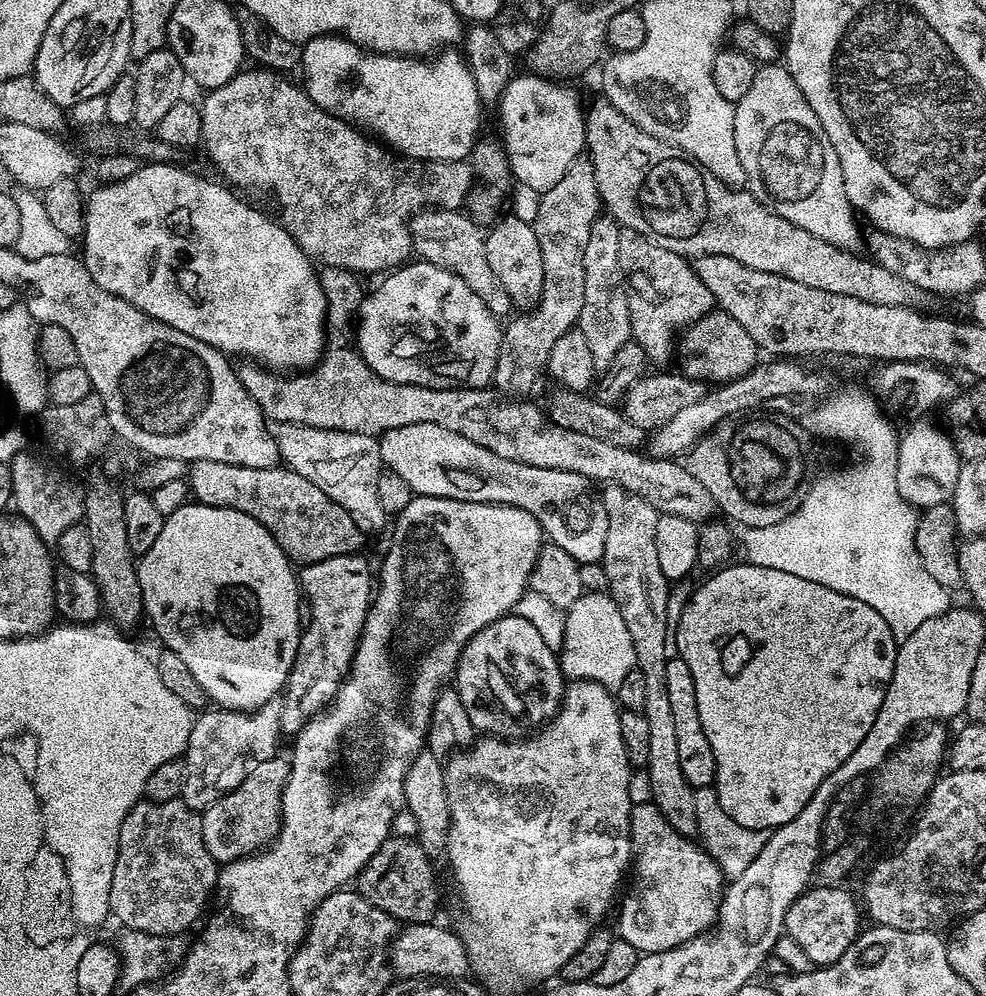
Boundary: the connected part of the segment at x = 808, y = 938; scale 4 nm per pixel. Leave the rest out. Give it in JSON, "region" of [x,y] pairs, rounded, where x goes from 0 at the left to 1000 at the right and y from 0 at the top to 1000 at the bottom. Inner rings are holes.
{"region":[[[856,890],[831,891],[820,891],[801,914],[797,914],[795,934],[801,943],[813,950],[813,954],[817,954],[817,962],[822,962],[825,969],[839,970],[850,967],[858,957],[865,955],[874,935],[874,912],[869,901],[867,904]]]}

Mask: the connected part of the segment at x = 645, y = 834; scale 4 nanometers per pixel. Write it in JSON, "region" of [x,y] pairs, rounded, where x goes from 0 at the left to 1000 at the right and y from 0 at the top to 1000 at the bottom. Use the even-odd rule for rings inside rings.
{"region":[[[660,805],[642,806],[639,817],[639,837],[641,838],[641,858],[645,885],[641,888],[641,897],[628,909],[628,943],[639,946],[650,958],[670,956],[692,950],[705,940],[713,940],[730,923],[730,907],[734,904],[736,881],[726,864],[714,854],[705,842],[688,837],[680,825],[675,825],[667,809]]]}

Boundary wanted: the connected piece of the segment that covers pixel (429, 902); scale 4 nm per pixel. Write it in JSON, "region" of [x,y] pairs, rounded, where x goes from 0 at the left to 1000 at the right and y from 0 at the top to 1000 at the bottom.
{"region":[[[395,838],[379,857],[379,861],[371,865],[371,869],[365,874],[363,881],[363,895],[371,902],[371,906],[383,910],[383,914],[387,914],[392,920],[398,920],[407,929],[437,928],[443,923],[442,911],[446,908],[446,896],[442,893],[442,876],[438,872],[437,865],[434,864],[437,863],[435,856],[431,855],[426,848],[425,842],[418,840],[417,843],[414,839],[402,838]]]}

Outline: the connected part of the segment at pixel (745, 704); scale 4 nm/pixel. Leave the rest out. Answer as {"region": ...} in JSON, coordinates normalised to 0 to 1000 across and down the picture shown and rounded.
{"region":[[[758,564],[739,565],[729,572],[723,573],[715,586],[706,586],[698,605],[689,611],[690,623],[684,627],[684,655],[689,662],[700,669],[700,677],[704,680],[704,701],[708,701],[708,721],[712,721],[712,733],[716,741],[720,741],[720,753],[724,753],[726,762],[726,786],[728,805],[732,805],[732,813],[736,813],[744,825],[758,831],[782,833],[801,825],[826,801],[826,793],[870,753],[870,745],[882,737],[882,729],[886,729],[886,721],[890,721],[890,713],[895,709],[895,701],[901,692],[903,681],[907,677],[909,652],[911,645],[903,637],[903,629],[890,616],[890,612],[878,608],[878,604],[870,604],[870,600],[862,600],[862,596],[850,596],[850,592],[842,592],[838,588],[830,588],[830,584],[817,584],[817,580],[809,580],[805,576],[797,576],[793,572],[777,572],[777,568],[765,568]]]}

